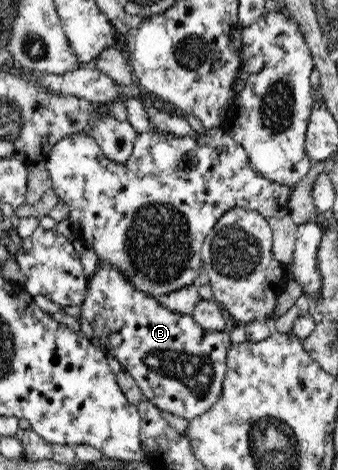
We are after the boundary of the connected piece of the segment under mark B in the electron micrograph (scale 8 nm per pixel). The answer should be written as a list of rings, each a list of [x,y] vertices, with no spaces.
[[[110,260],[97,261],[80,307],[80,333],[108,358],[118,359],[121,369],[136,380],[145,401],[188,421],[218,403],[228,373],[228,349],[233,345],[228,331],[205,329],[192,314],[168,310],[156,296],[138,290]]]

